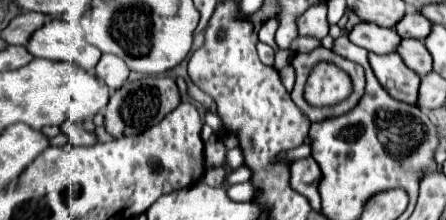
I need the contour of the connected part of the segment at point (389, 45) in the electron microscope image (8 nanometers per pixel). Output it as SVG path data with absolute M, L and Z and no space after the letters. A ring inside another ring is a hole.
M360 22L348 32L350 42L366 48L374 54L390 54L396 52L396 44L402 40L394 28L382 28L372 22Z

